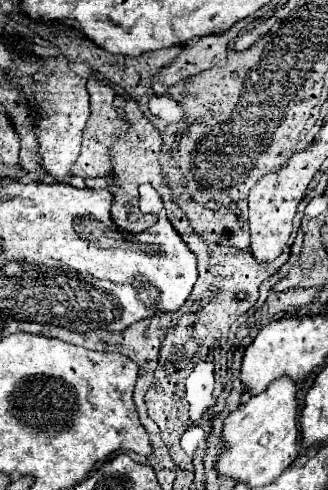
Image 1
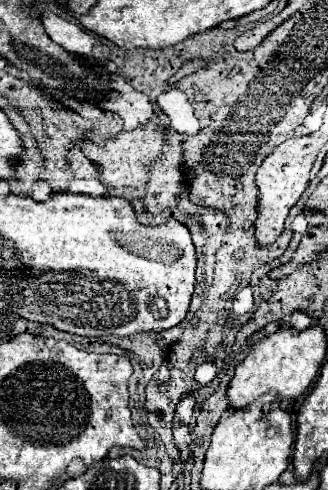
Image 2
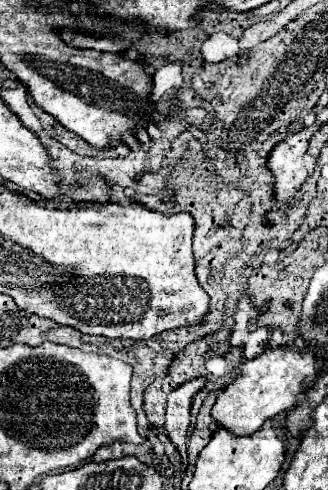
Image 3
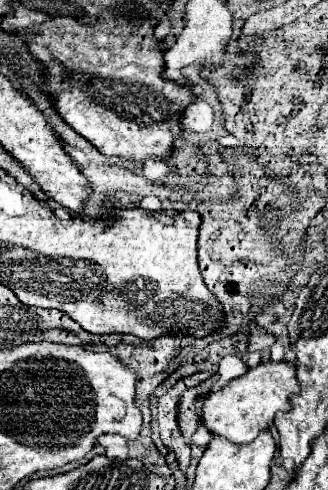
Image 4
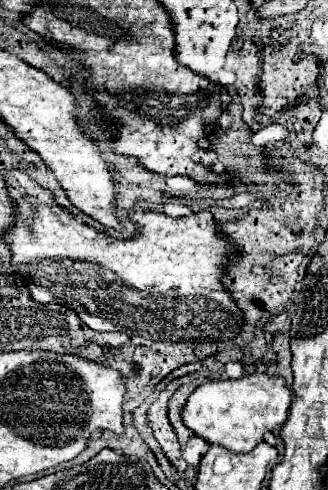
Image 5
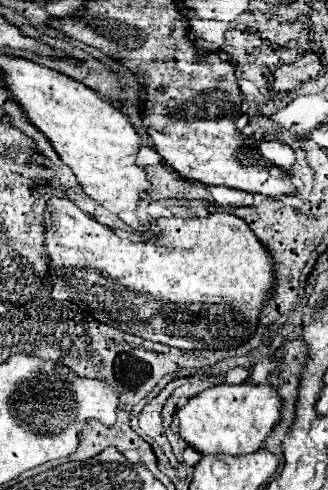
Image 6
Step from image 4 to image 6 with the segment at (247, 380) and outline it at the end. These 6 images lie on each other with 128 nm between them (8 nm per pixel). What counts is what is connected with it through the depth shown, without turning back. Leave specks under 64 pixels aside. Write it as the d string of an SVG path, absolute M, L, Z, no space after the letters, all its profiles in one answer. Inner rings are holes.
M220 384L202 390L178 410L178 430L180 436L200 454L252 454L262 446L268 432L280 422L280 408L282 398L268 384Z

